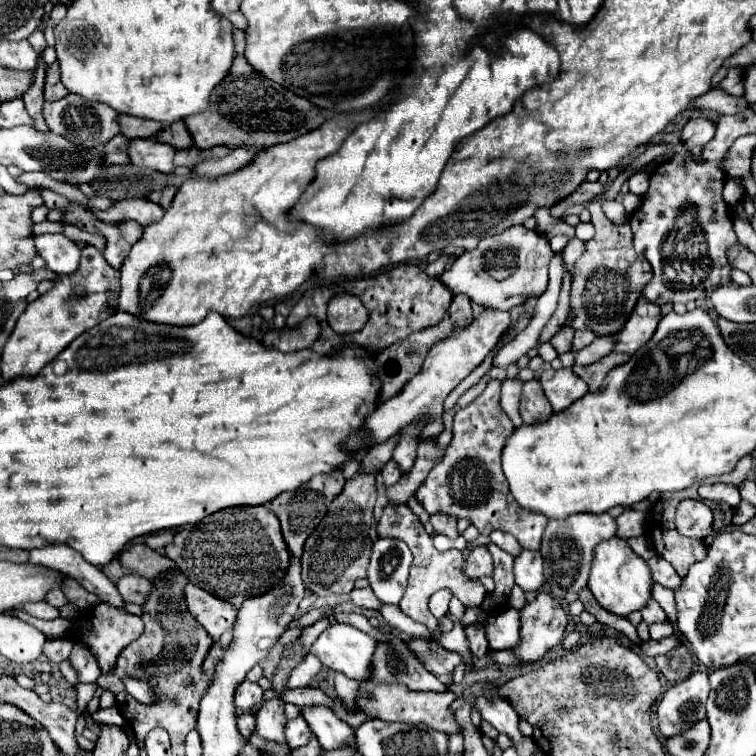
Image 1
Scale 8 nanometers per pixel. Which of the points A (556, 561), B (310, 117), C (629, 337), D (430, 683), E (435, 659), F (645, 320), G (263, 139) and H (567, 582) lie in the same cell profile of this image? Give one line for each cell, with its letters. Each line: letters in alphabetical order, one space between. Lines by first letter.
A H
B G
C F
D
E

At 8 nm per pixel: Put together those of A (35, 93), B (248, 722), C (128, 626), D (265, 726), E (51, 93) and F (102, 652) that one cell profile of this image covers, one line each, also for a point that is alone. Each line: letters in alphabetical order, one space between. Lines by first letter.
A
B
C F
D
E

